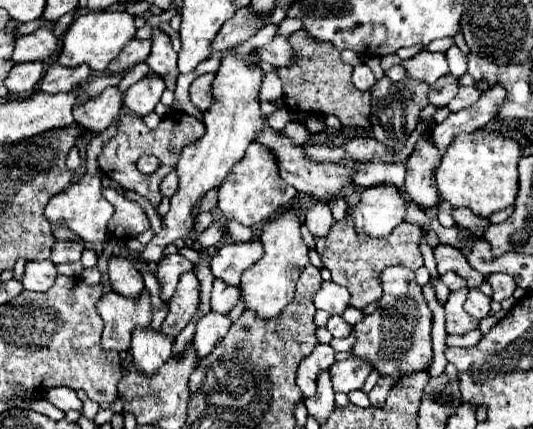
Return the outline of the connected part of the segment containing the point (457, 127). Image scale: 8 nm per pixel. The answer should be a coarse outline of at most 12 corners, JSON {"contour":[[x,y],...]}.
{"contour":[[492,84],[476,104],[434,126],[432,142],[444,154],[460,132],[496,118],[506,88]]}

